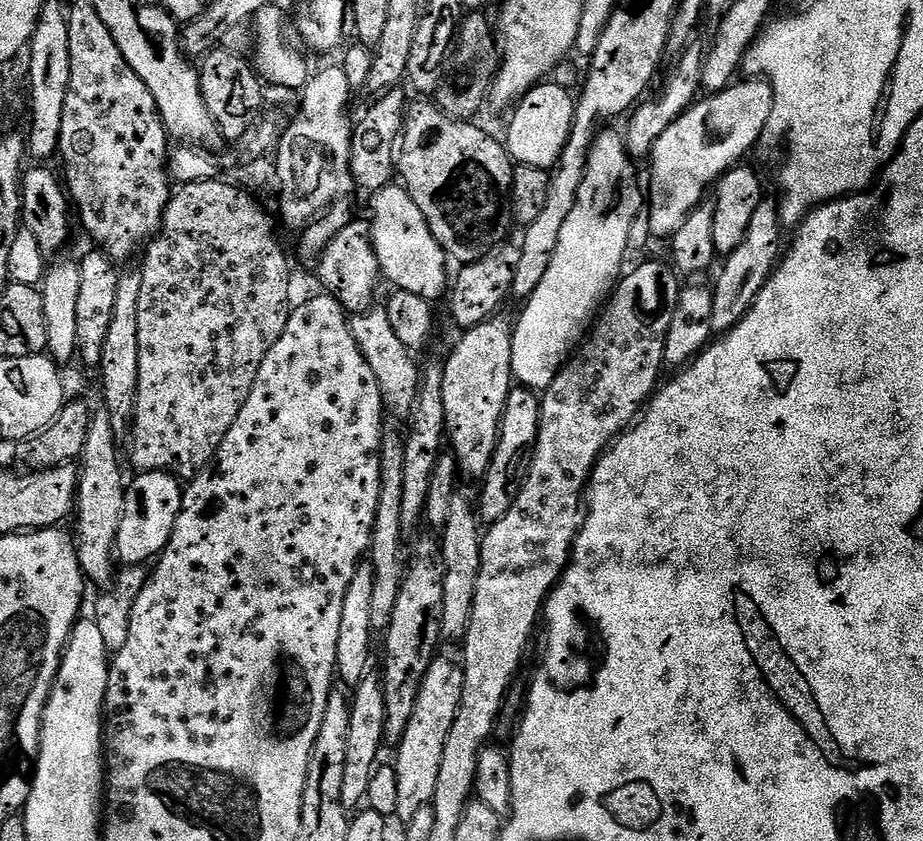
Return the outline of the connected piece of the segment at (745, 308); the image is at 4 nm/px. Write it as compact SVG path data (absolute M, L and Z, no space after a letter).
M765 198L760 201L758 210L754 210L754 218L750 218L750 230L746 230L746 238L742 238L742 246L734 250L729 256L723 257L718 271L715 273L716 284L712 288L714 294L714 318L712 319L712 331L716 334L729 332L742 318L750 314L754 302L760 294L766 282L772 277L776 265L782 256L780 248L780 209L777 201Z

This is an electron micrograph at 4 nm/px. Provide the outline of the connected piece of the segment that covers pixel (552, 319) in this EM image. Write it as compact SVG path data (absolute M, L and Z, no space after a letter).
M601 131L588 155L586 174L578 190L578 202L570 218L566 218L562 225L562 234L558 234L558 250L554 250L554 258L550 258L550 270L546 270L542 282L538 282L538 290L534 290L532 297L523 305L524 313L512 329L512 374L517 385L533 390L543 390L552 385L574 349L587 337L602 305L611 297L614 285L621 279L620 267L624 264L624 255L628 256L630 252L627 244L630 228L646 208L646 192L636 181L636 168L632 163L634 160L625 137L621 133L619 136L616 132Z

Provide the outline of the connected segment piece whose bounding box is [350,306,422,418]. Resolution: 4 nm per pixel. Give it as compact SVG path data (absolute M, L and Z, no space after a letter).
M373 306L366 312L355 313L350 320L352 333L368 360L370 370L374 370L374 378L378 378L378 386L382 394L385 413L396 416L411 417L416 400L420 397L421 365L416 365L413 349L402 346L402 338L394 334L394 325L390 323L387 307Z

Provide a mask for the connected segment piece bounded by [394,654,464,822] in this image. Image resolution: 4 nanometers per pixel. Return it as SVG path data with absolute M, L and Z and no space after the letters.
M444 654L437 655L430 670L426 670L426 678L418 690L418 706L414 706L414 718L410 718L410 726L400 745L395 749L394 767L398 774L398 810L395 819L407 822L414 818L422 806L431 804L434 790L438 787L438 770L442 766L442 753L446 751L446 738L450 738L450 726L454 726L454 718L458 714L458 706L462 702L462 686L464 670Z

